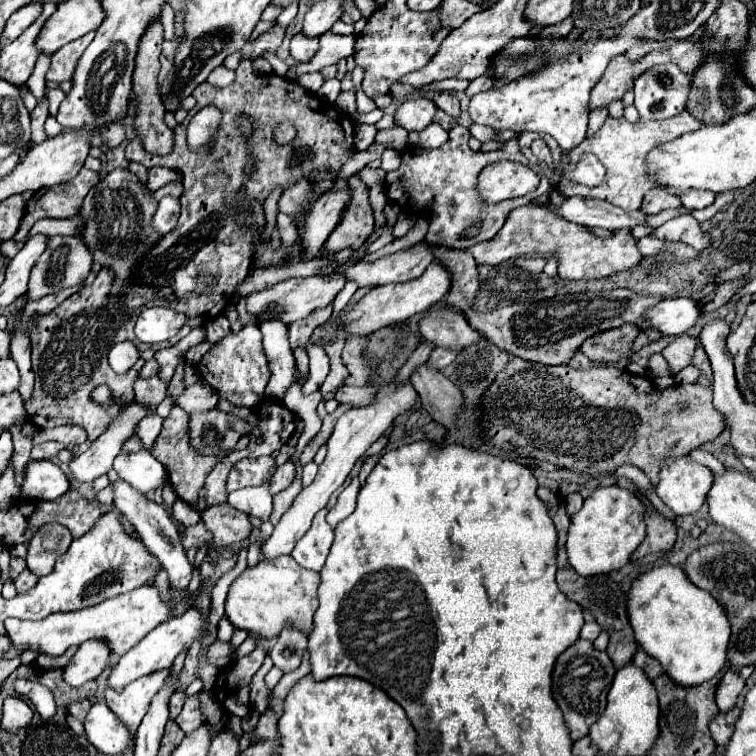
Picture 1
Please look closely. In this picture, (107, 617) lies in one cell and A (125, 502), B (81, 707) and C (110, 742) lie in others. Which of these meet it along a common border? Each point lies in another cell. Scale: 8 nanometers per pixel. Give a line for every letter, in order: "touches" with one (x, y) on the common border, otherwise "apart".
A: touches (177, 589)
B: apart
C: apart

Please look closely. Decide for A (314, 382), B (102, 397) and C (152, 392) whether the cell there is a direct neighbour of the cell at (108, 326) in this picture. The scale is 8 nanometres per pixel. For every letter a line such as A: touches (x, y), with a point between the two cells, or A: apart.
A: apart
B: touches (110, 391)
C: touches (133, 387)

